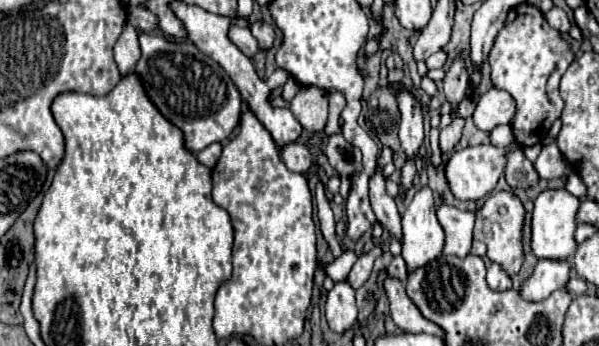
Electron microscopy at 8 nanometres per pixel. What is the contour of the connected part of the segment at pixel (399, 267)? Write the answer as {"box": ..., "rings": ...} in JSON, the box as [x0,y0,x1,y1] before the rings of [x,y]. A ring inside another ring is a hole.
{"box":[387,257,407,281],"rings":[[[393,257],[391,265],[387,267],[387,273],[389,273],[391,277],[397,277],[397,279],[401,279],[401,281],[407,277],[407,269],[405,269],[405,263],[401,261],[401,257]]]}

